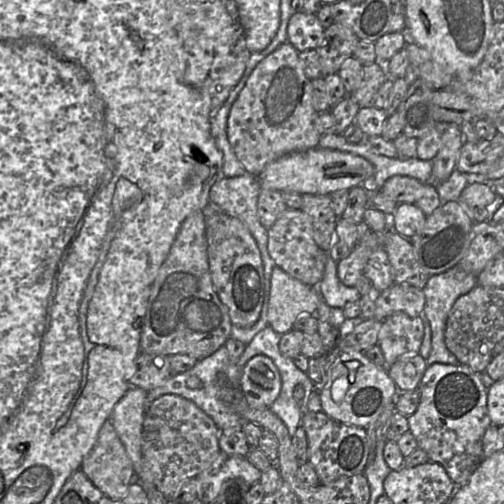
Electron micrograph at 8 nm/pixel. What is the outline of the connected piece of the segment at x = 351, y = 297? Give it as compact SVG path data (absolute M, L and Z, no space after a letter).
M329 256L318 290L326 304L334 308L343 308L347 302L360 300L361 297L355 286L348 287L339 280L337 262Z

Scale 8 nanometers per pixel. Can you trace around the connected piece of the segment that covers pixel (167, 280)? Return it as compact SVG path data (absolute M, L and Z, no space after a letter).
M202 210L191 213L181 224L170 251L152 284L140 334L140 353L186 354L202 360L216 352L230 338L232 322L227 307L219 299L212 283Z

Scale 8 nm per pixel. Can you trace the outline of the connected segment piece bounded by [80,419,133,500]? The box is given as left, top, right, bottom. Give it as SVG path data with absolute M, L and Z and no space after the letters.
M111 419L101 426L97 441L84 458L80 470L109 498L122 500L127 496L133 465Z

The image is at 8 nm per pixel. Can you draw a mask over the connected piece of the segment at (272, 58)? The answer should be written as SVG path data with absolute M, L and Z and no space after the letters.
M285 42L260 61L234 101L227 120L228 141L247 173L258 176L267 164L283 155L318 147L321 134L315 128L318 113L312 104L312 84L303 70L299 52Z

